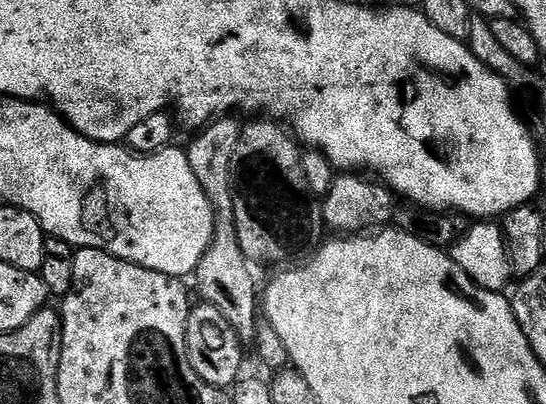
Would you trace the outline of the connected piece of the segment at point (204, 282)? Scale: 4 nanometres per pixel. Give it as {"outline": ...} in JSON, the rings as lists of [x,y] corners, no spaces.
{"outline":[[[222,115],[217,119],[201,126],[198,133],[190,141],[190,146],[185,146],[184,152],[188,163],[192,167],[192,175],[196,175],[196,183],[200,183],[200,191],[210,204],[211,211],[214,213],[214,238],[210,240],[210,247],[206,254],[200,259],[200,263],[194,268],[192,282],[198,288],[198,293],[202,296],[201,300],[205,304],[216,307],[224,319],[228,319],[228,327],[234,332],[235,338],[242,343],[253,342],[254,330],[260,324],[260,293],[254,290],[254,277],[250,274],[252,270],[251,262],[247,261],[244,251],[240,247],[240,239],[236,235],[234,225],[234,208],[232,207],[232,155],[236,151],[238,134],[240,132],[239,122],[234,122],[235,118],[230,115]]]}

